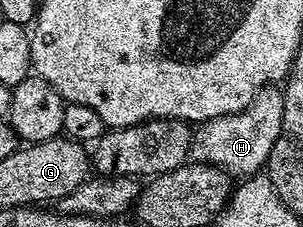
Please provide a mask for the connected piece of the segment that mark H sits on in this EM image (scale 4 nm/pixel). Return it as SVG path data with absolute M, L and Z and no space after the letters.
M278 87L260 90L249 106L231 116L204 120L191 133L190 159L196 164L212 164L223 168L233 178L250 178L262 173L273 150L273 142L281 134L283 121L283 94Z

